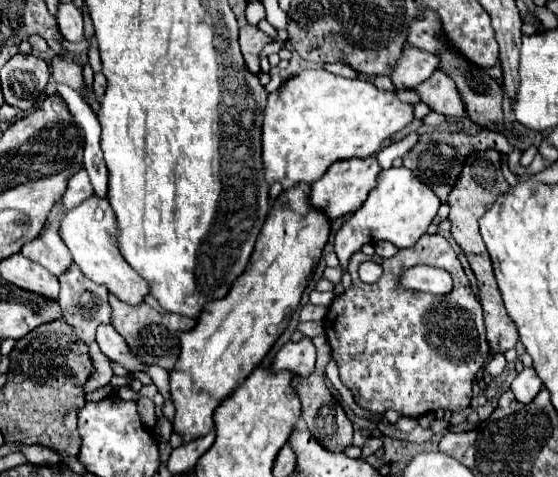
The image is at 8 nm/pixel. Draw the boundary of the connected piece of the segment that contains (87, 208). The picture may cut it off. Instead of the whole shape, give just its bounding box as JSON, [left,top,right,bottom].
[59,194,149,304]

